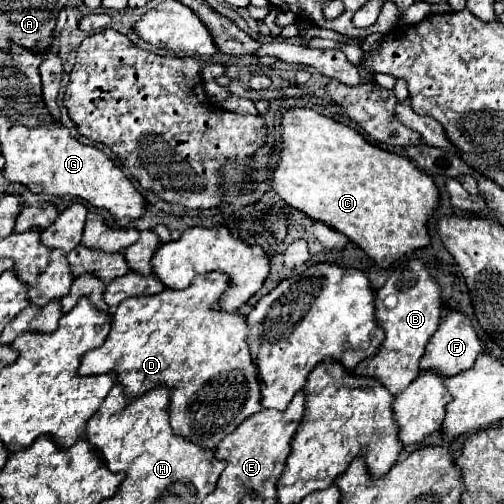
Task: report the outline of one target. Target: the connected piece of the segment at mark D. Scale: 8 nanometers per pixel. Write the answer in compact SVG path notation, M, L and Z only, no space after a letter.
M210 272L194 278L192 284L184 290L162 290L156 296L126 298L110 316L110 334L106 342L102 344L102 348L96 348L82 358L78 374L96 376L114 372L118 384L122 384L124 394L130 400L140 398L142 394L158 386L166 386L170 390L168 410L174 434L194 442L204 450L216 450L218 442L222 442L226 434L232 434L246 418L262 410L258 372L252 364L246 344L246 318L238 312L228 314L210 308L214 302L218 302L226 288L226 274Z

